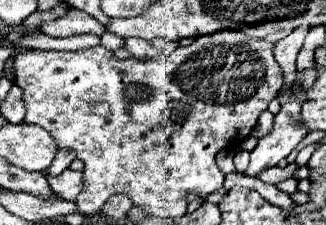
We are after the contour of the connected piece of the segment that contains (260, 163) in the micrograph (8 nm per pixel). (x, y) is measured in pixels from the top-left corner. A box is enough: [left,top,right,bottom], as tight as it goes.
[244,91,308,177]

